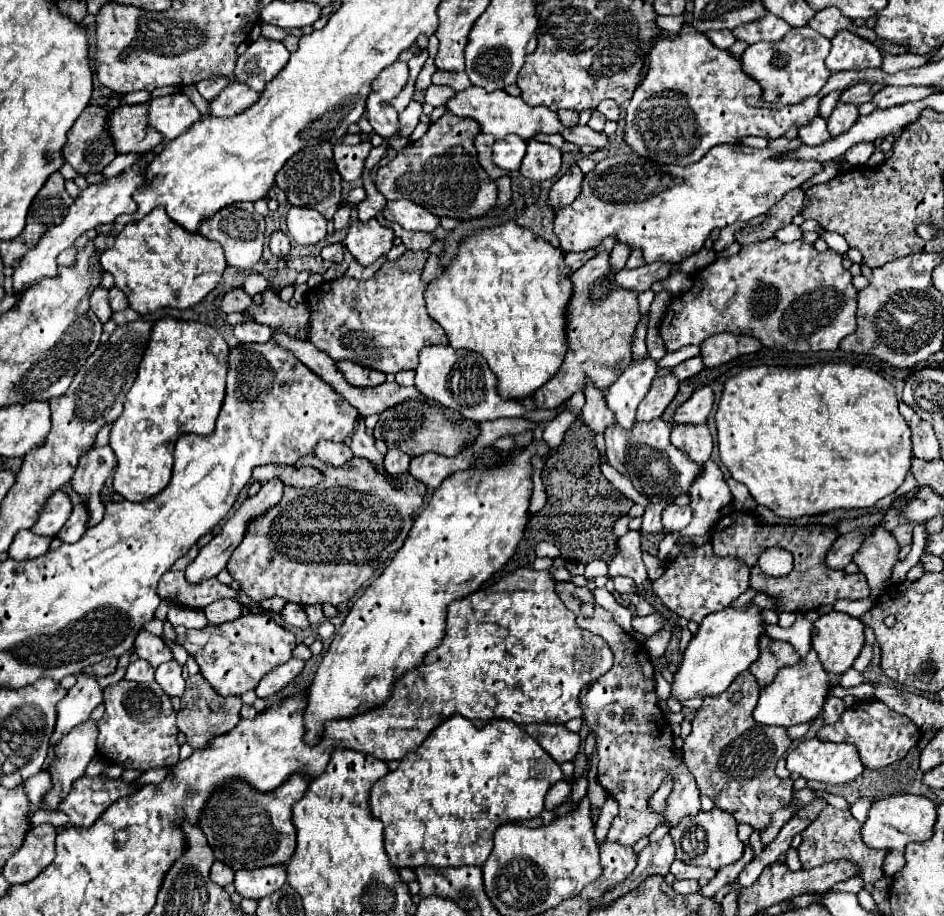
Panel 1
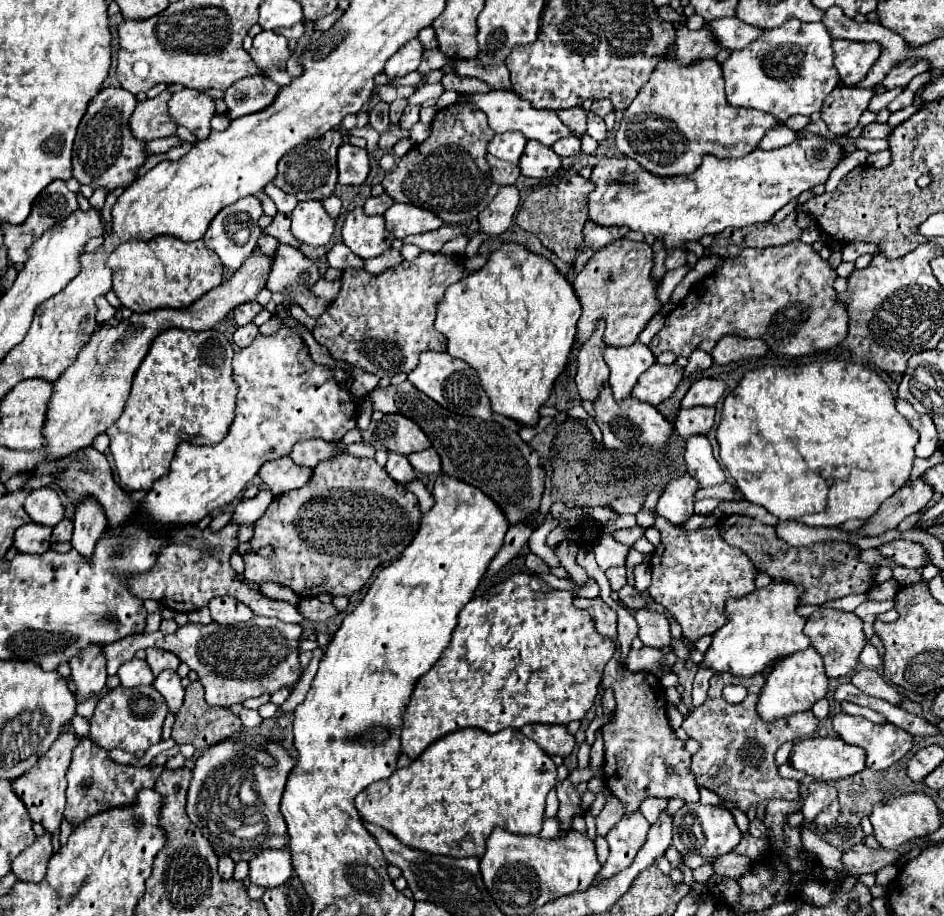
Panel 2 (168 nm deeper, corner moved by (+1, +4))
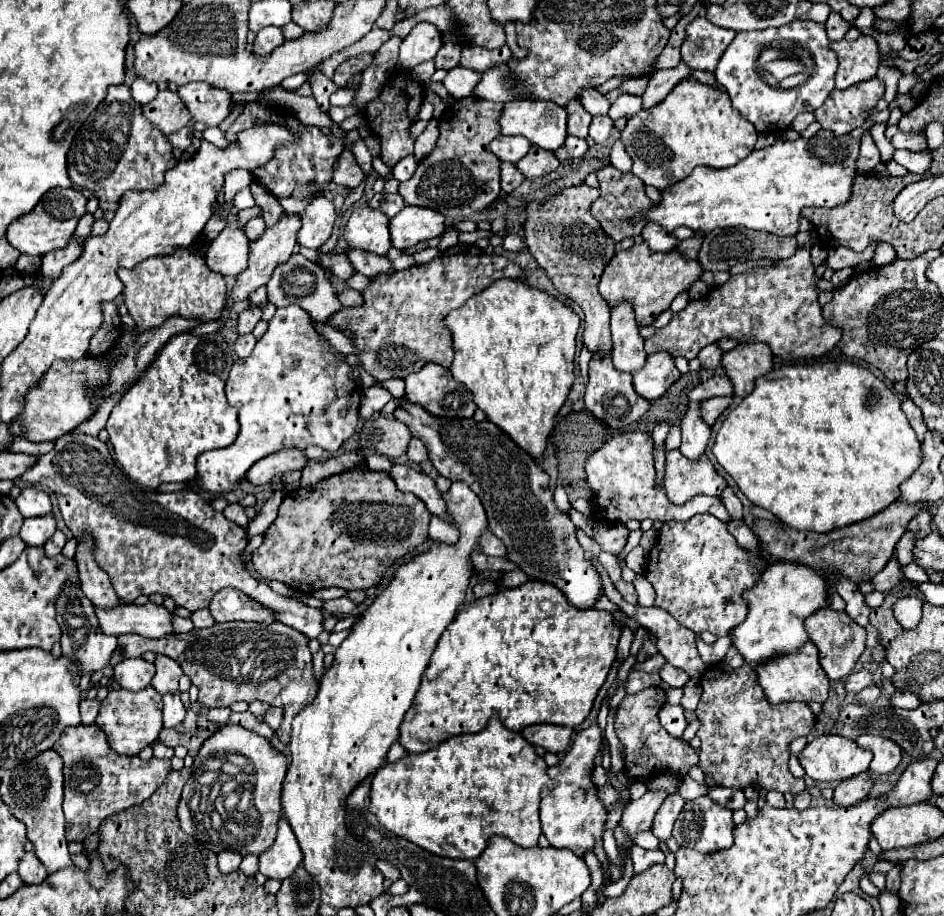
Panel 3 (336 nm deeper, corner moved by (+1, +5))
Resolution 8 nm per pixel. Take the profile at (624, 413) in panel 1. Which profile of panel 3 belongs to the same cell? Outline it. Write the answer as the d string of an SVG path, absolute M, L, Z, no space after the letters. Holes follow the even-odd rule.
M628 303L616 305L612 309L612 363L618 371L636 373L646 363L644 339L638 333L638 325L632 317L632 307Z

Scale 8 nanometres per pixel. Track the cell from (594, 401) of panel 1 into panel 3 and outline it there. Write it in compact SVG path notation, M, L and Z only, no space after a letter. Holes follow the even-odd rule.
M588 185L566 187L546 201L530 201L524 209L524 241L536 261L544 267L560 293L574 299L584 311L584 345L590 353L606 357L610 353L610 307L598 293L598 279L616 253L616 243L600 229L590 215L590 203L600 189Z

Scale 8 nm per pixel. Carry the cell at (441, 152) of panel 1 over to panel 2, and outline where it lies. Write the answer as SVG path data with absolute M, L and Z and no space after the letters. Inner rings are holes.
M452 104L438 110L430 126L430 138L416 144L408 156L396 162L396 168L386 174L386 194L396 202L408 202L412 206L430 210L446 224L468 224L490 204L498 192L498 184L492 182L490 166L486 162L486 146L494 136L494 130L486 122L486 114L472 104Z

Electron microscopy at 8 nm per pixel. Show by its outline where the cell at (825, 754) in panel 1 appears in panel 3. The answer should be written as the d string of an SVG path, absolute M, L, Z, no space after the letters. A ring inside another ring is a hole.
M840 735L812 739L798 755L806 775L816 781L844 781L868 771L872 753Z

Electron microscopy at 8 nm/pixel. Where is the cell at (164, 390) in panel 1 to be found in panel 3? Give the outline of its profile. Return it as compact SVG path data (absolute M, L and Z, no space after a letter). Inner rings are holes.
M182 333L168 339L168 343L158 351L156 359L148 365L138 383L134 383L112 409L106 423L115 458L132 481L148 489L156 489L160 483L170 481L186 483L196 477L196 457L200 453L208 449L226 447L236 439L236 433L240 429L238 413L236 407L228 405L224 393L224 385L232 369L232 363L234 359L230 355L228 343L220 333Z

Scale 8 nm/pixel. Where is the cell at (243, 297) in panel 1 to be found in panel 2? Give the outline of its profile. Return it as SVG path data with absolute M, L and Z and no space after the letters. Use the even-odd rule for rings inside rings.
M246 302L244 306L238 306L234 310L234 320L238 326L246 326L248 322L254 320L254 316L262 310L262 306L258 302Z

